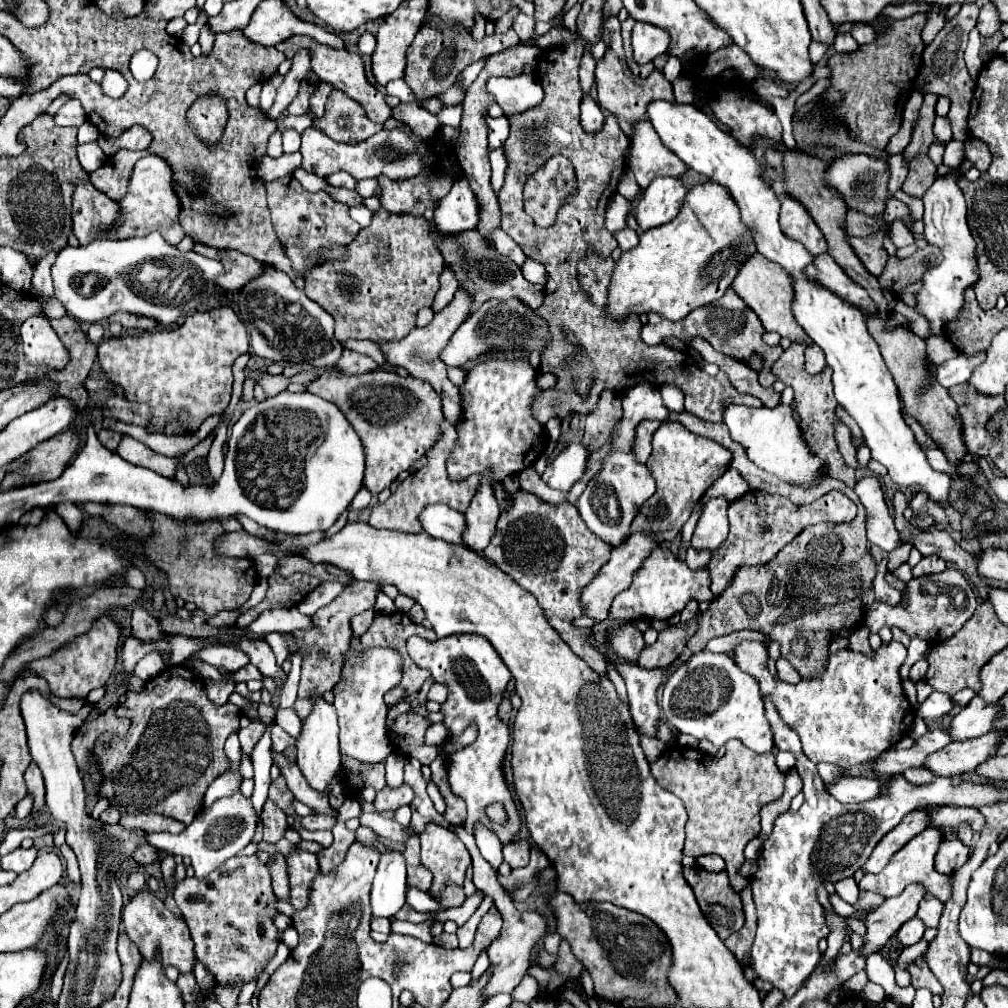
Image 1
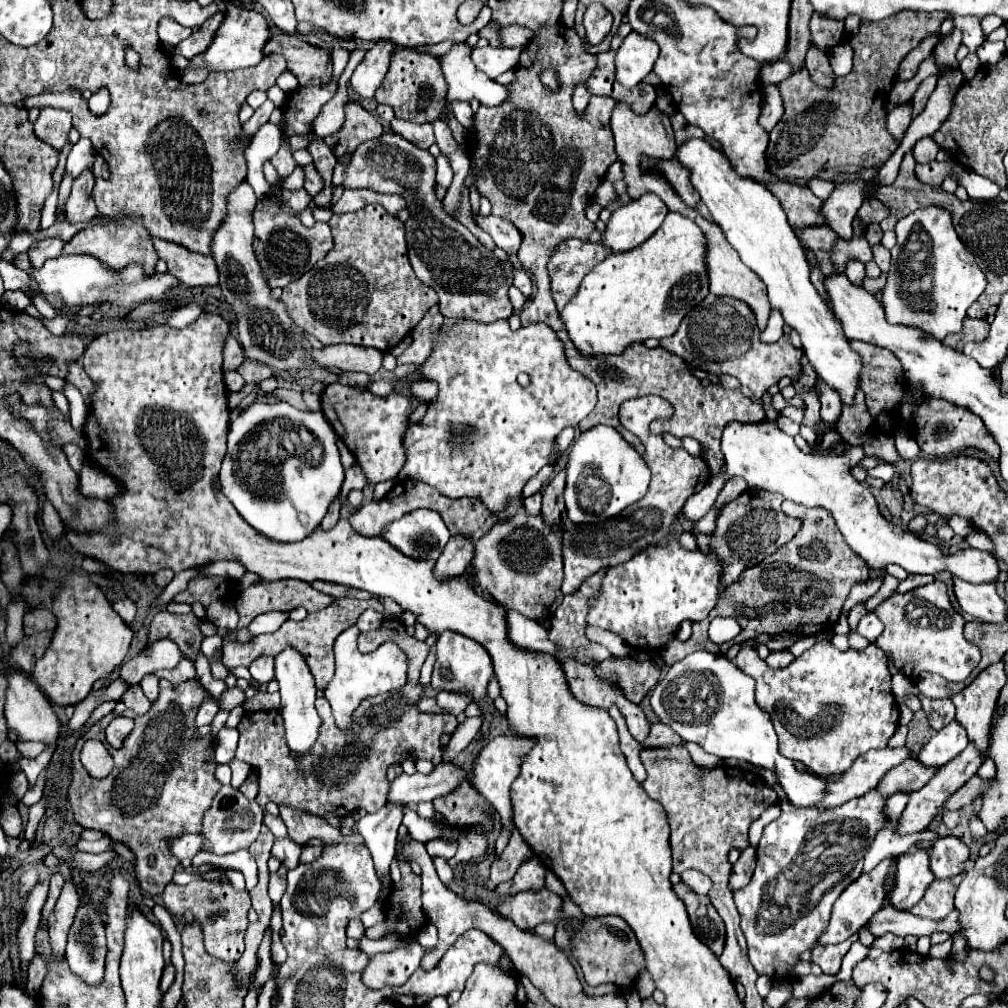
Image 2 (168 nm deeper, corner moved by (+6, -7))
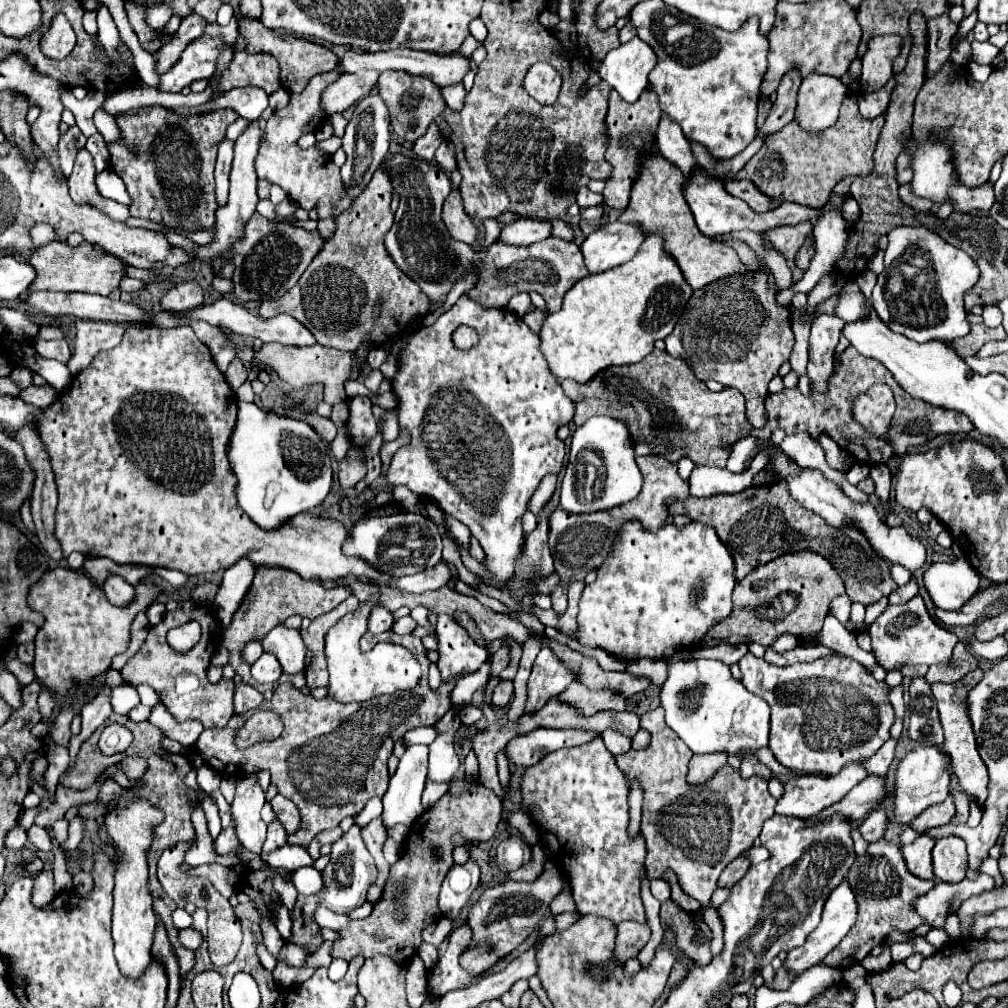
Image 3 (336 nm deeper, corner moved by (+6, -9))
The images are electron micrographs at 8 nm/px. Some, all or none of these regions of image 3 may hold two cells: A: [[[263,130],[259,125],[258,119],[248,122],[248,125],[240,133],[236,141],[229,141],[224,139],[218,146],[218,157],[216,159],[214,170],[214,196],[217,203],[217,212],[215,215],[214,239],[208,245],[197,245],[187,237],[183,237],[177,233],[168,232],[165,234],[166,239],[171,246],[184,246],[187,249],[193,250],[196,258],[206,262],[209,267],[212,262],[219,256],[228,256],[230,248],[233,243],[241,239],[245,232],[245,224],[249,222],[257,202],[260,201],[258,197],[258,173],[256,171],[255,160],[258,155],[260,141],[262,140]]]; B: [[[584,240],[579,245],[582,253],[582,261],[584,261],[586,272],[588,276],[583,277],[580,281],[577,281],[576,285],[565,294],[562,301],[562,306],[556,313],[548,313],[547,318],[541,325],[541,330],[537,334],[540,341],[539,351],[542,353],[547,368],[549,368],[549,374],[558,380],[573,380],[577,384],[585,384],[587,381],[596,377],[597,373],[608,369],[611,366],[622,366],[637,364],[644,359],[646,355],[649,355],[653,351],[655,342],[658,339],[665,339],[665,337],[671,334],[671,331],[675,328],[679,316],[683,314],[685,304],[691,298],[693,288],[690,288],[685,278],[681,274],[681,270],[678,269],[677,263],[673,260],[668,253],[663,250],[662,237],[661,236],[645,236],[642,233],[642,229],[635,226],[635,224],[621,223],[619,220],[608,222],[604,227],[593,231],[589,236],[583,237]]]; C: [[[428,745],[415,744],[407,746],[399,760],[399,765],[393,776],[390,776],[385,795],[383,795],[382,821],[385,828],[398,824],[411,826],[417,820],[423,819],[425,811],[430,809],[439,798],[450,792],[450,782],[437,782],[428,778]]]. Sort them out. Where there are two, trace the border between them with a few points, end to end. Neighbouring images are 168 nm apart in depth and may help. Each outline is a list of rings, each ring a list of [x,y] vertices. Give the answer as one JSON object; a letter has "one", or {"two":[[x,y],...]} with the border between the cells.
{"A":{"two":[[234,142],[229,170],[227,203],[218,208]]},"B":{"two":[[646,236],[636,253],[623,264],[618,264],[615,267],[588,276]]},"C":{"two":[[427,777],[421,794],[421,805],[425,810]]}}

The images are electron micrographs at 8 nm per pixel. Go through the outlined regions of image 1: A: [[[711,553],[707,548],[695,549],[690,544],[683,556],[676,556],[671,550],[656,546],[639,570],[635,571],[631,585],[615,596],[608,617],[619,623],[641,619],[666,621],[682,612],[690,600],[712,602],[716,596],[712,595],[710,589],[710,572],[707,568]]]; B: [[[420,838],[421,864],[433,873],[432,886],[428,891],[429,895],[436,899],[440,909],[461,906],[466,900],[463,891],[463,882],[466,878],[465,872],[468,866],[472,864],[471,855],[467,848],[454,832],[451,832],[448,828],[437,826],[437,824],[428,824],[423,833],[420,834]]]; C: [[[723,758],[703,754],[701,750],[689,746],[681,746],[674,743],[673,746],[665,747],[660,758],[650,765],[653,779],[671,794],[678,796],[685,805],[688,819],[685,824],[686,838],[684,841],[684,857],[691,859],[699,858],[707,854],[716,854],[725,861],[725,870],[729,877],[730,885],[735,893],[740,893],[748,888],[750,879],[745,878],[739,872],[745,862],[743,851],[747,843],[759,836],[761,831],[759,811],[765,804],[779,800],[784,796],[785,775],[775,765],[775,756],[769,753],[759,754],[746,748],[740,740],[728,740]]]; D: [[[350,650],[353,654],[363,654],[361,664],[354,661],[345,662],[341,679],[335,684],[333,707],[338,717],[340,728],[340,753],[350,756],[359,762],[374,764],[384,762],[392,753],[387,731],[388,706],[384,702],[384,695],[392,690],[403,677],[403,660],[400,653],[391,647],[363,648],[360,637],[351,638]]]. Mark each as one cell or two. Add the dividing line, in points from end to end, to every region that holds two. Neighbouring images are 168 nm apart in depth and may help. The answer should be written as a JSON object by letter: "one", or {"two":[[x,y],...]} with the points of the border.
{"A":{"two":[[683,556],[685,562],[692,569],[706,566]]},"B":{"two":[[462,886],[448,882],[437,894],[436,899]]},"C":"one","D":"one"}

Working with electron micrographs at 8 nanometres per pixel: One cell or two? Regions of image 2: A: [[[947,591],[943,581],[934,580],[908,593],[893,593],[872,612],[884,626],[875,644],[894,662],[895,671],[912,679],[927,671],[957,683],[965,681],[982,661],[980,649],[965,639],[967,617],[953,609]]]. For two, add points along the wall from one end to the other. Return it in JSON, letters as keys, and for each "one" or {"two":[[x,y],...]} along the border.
{"A":"one"}

